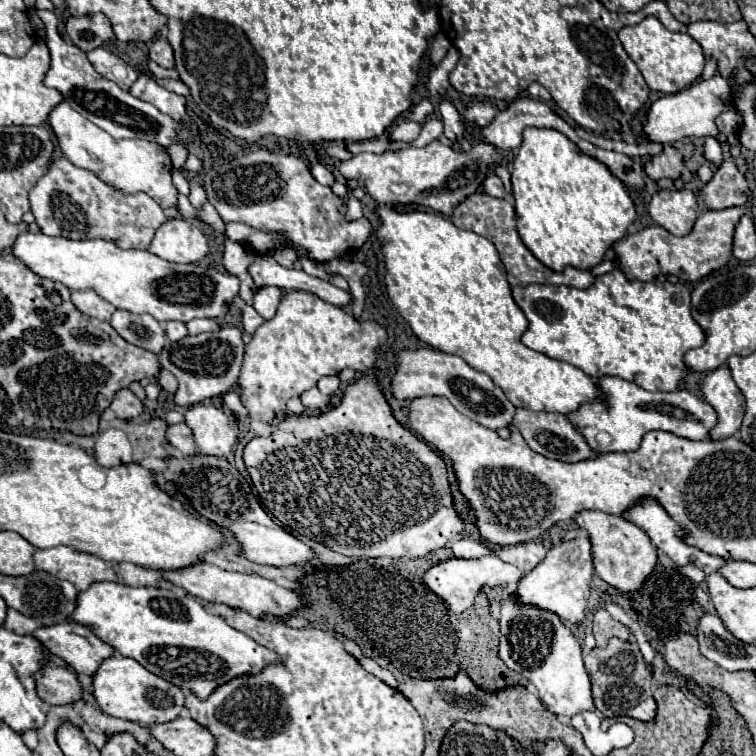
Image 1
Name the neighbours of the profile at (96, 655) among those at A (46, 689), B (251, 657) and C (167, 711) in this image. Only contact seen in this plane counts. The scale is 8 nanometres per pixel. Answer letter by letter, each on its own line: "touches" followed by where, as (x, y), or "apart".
A: touches (73, 669)
B: touches (96, 634)
C: touches (102, 662)

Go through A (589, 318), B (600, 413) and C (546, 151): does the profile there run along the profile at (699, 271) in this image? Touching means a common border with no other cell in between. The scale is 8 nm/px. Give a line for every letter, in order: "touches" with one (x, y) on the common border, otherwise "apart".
A: touches (633, 278)
B: apart
C: touches (620, 238)

